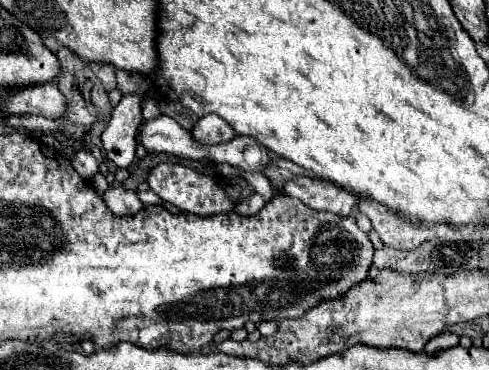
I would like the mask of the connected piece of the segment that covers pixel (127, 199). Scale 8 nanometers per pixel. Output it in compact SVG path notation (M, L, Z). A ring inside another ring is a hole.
M112 187L102 195L106 207L114 213L114 215L134 215L138 209L142 209L142 201L138 199L136 191L128 191L124 187Z

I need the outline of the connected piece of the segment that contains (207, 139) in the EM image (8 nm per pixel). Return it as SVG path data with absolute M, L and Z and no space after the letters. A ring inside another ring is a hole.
M206 115L202 119L198 119L194 123L194 127L190 129L194 141L202 143L202 145L218 145L218 143L228 143L232 141L234 133L232 133L232 127L216 117L216 115Z

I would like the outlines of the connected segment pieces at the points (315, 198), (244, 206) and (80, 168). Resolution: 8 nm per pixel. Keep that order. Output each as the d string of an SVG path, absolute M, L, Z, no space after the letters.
M292 175L282 189L286 195L298 197L310 209L330 211L340 217L348 217L350 211L356 207L354 193L348 193L346 189L340 189L332 183L304 175Z
M252 193L250 199L246 199L246 201L242 201L240 205L236 205L236 213L240 213L240 215L256 215L256 213L262 209L264 203L266 203L266 201L264 201L262 195Z
M78 151L74 157L72 157L72 167L84 177L84 179L90 179L92 175L98 173L98 161L86 153L86 151Z

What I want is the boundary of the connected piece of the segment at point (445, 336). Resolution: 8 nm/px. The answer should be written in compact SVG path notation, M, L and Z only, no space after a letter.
M444 331L444 333L436 335L436 337L432 337L432 341L428 341L428 345L424 347L424 351L426 351L426 353L436 353L436 351L442 351L442 349L456 347L456 345L458 345L458 339L460 339L458 335Z

